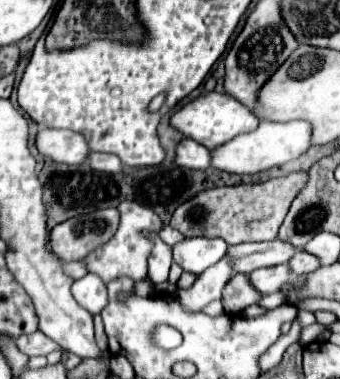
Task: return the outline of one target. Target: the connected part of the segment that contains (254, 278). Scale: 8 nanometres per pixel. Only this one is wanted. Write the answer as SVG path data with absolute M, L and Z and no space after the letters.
M287 263L277 267L263 267L249 273L249 279L257 287L257 291L269 295L273 291L279 291L287 281L291 281L291 267Z

